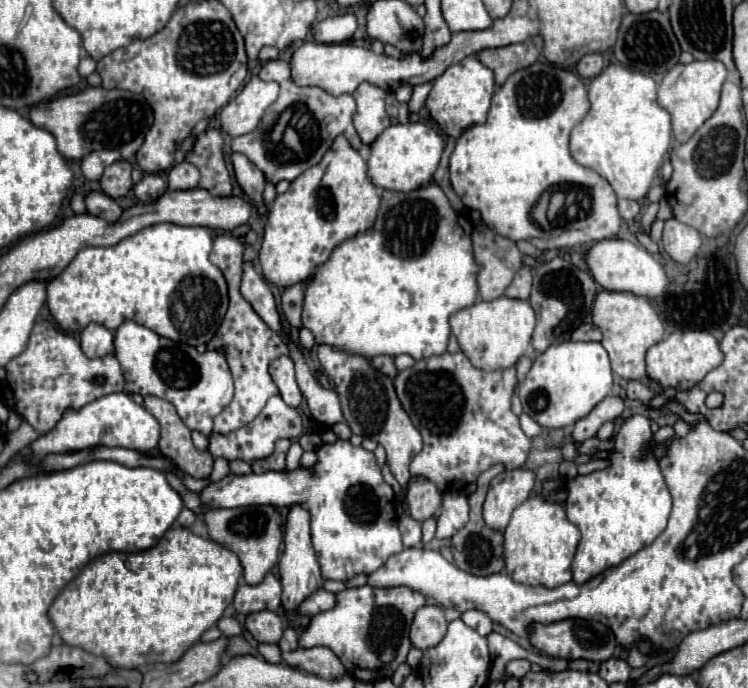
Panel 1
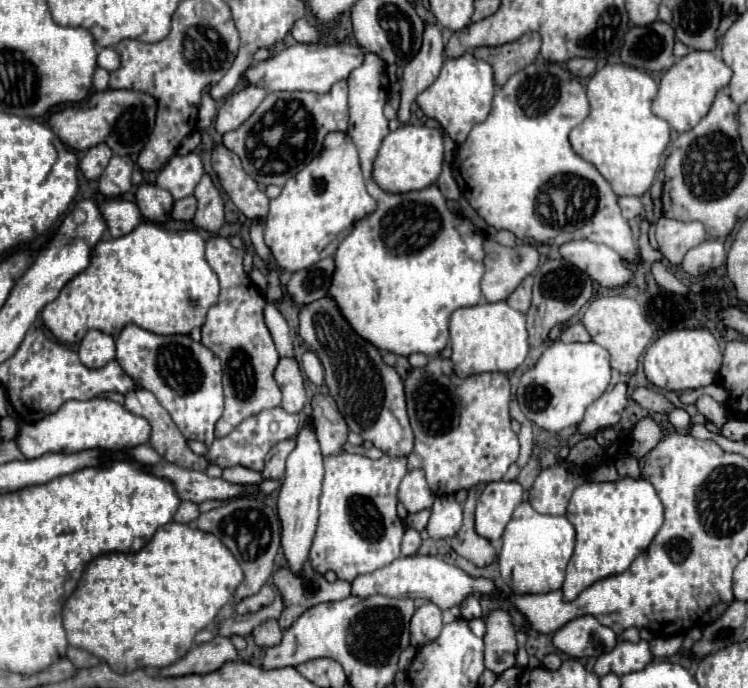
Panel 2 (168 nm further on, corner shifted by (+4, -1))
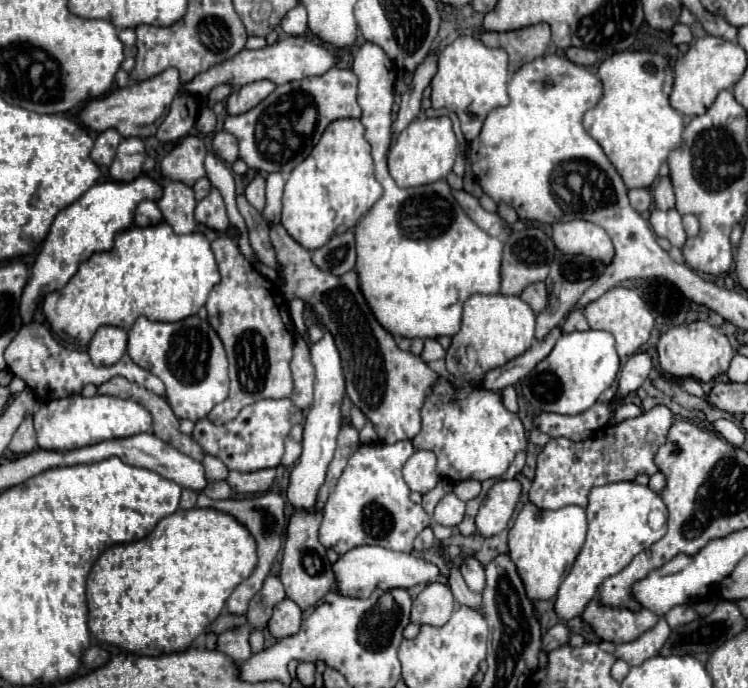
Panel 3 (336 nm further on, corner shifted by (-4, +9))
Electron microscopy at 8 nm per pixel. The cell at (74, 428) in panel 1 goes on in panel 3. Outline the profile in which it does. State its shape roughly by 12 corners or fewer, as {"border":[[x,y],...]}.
{"border":[[80,394],[34,414],[38,446],[74,450],[152,430],[134,400]]}

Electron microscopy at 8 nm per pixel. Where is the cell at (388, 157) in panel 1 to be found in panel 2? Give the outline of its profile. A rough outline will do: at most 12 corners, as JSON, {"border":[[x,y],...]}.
{"border":[[402,124],[374,160],[384,192],[436,182],[444,160],[436,128]]}

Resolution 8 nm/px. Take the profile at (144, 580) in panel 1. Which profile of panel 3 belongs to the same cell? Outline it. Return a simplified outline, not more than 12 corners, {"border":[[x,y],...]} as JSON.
{"border":[[216,508],[110,546],[88,628],[138,656],[186,650],[256,568]]}

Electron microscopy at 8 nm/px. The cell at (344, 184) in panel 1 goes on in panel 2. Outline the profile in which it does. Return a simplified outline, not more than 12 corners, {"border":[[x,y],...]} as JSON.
{"border":[[330,132],[270,200],[264,240],[282,272],[376,210],[358,150]]}

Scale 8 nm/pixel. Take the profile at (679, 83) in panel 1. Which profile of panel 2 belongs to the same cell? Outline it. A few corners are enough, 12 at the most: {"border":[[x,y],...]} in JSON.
{"border":[[690,52],[664,72],[652,112],[676,132],[706,116],[732,70]]}

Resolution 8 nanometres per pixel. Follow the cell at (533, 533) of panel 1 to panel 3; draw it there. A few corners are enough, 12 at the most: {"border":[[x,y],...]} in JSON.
{"border":[[526,502],[508,532],[530,600],[550,600],[586,540],[580,506]]}

